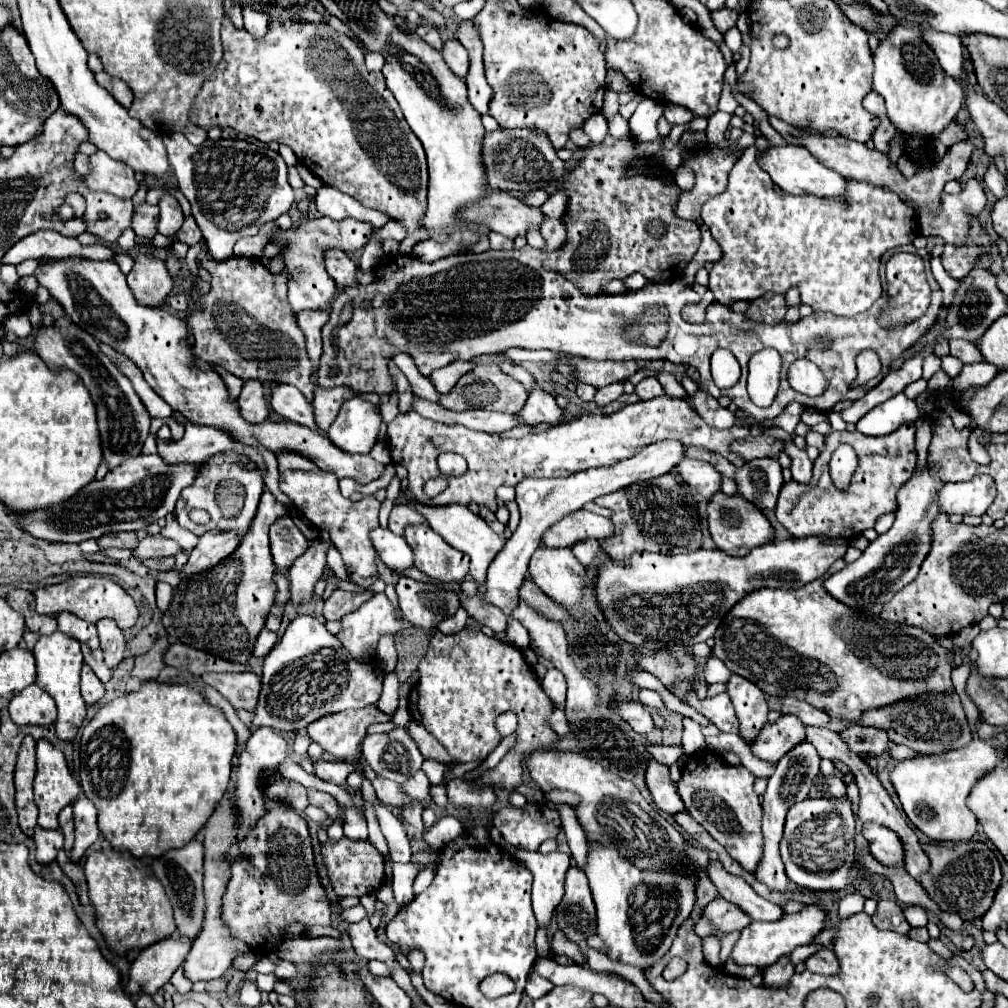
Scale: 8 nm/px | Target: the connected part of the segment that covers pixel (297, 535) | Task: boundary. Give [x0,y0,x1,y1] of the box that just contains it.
[270,516,308,568]

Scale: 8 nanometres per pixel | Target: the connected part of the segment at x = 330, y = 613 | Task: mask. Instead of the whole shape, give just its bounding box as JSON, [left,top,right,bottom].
[324,590,372,620]

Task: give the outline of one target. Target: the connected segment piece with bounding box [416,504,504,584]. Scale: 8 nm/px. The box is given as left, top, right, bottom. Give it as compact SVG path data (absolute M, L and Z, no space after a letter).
M416 504L416 510L428 520L430 528L432 528L434 532L438 532L450 546L454 546L456 550L460 550L460 552L464 552L464 554L470 556L470 576L472 576L478 584L484 584L484 580L486 580L486 570L488 570L490 562L496 558L498 550L504 548L504 540L502 540L498 534L494 534L494 532L490 530L490 526L488 526L480 516L476 516L470 508L466 508L466 506L454 504L454 506L430 508L430 506L420 506L420 504Z

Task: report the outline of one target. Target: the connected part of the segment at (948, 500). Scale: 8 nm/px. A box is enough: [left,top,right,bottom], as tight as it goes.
[938,476,996,516]

